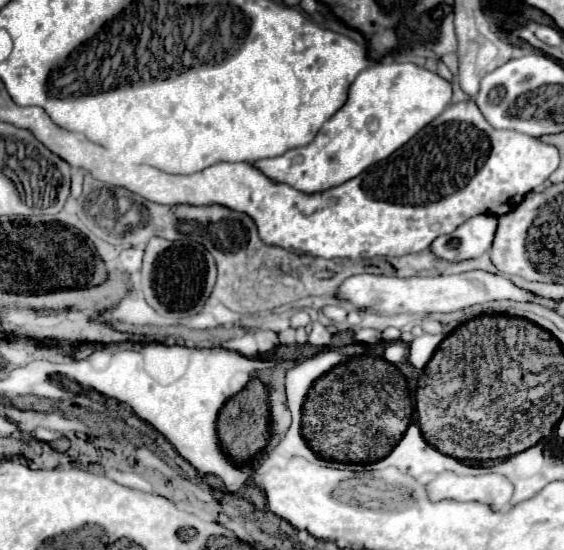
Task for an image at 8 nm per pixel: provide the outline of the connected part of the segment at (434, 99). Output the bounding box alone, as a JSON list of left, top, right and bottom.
[252,63,452,193]

